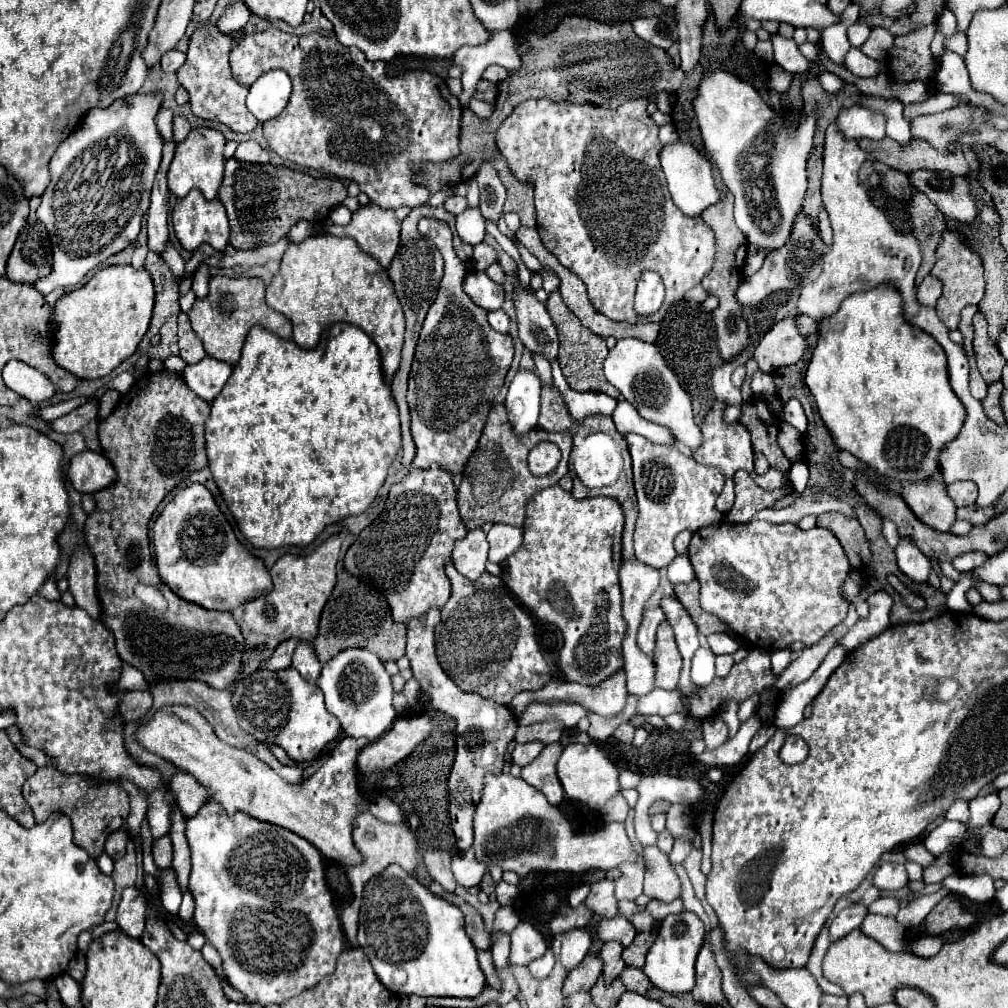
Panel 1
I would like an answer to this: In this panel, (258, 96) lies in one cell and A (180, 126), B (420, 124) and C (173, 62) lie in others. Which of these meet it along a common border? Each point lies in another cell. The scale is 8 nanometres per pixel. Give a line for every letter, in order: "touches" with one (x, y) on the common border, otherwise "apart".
A: apart
B: touches (290, 91)
C: apart

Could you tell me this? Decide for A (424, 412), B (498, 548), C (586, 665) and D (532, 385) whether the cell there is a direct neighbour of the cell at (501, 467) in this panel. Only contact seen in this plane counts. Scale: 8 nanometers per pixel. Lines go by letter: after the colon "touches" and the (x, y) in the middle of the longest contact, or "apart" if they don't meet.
A: touches (478, 439)
B: touches (508, 524)
C: touches (531, 498)
D: touches (512, 425)

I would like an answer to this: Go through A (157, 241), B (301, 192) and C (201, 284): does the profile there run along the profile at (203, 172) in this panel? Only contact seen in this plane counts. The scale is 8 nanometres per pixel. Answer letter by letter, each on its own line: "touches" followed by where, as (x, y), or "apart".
A: touches (168, 169)
B: touches (222, 179)
C: apart

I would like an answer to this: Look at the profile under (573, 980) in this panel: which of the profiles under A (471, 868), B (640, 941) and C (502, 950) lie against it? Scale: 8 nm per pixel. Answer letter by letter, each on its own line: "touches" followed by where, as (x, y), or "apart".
A: apart
B: apart
C: apart

